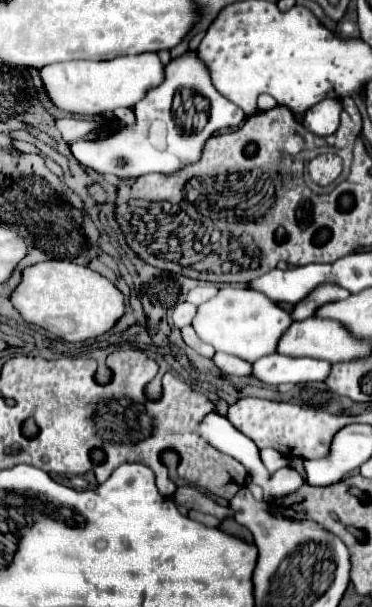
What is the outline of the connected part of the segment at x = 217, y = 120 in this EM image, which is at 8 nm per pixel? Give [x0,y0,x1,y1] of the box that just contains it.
[70,51,246,177]

